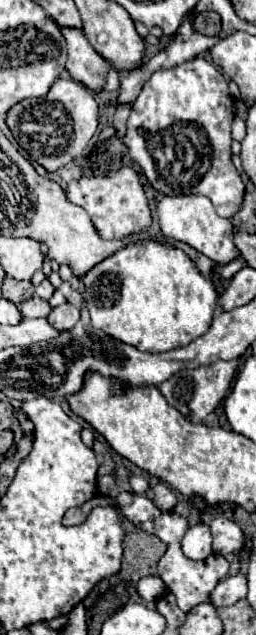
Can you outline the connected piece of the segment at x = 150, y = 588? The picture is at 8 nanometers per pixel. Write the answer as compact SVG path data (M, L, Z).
M147 576L147 578L143 578L143 580L139 582L137 592L141 594L143 600L153 602L153 600L157 600L159 596L163 596L163 592L165 592L165 584L163 584L163 580L157 578L157 576Z

